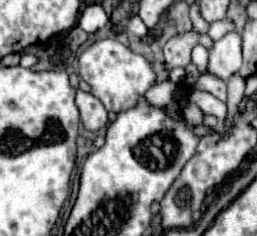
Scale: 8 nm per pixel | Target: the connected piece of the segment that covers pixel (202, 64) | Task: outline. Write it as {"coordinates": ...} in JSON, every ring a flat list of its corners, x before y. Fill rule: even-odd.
{"coordinates":[[196,46,192,50,192,62,198,66,200,74,204,74,206,72,206,62,208,62,208,50,204,46]]}

